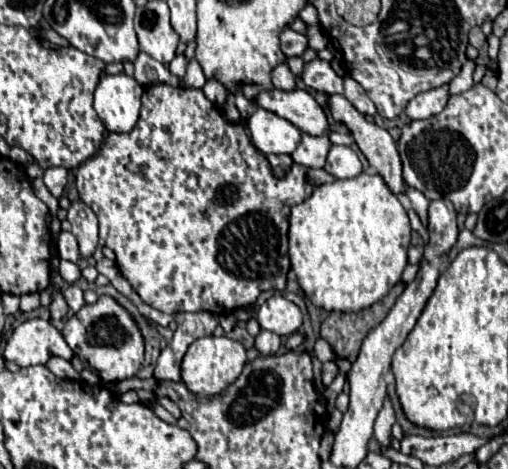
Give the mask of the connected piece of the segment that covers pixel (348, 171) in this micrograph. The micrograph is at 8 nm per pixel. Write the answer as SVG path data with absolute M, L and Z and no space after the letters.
M331 146L325 170L335 178L355 178L363 168L355 150L349 146Z

